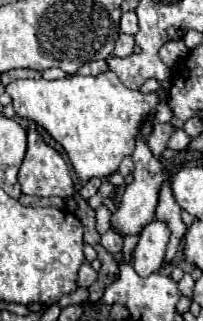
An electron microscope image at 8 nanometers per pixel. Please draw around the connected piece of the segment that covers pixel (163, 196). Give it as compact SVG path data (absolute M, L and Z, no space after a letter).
M166 182L160 190L160 200L158 200L158 208L156 208L156 216L160 220L164 220L168 226L170 226L170 242L168 242L168 248L166 248L166 256L164 256L164 264L172 264L180 246L182 246L182 238L186 234L186 226L180 218L180 206L176 202L176 198L172 196L172 188L170 184Z

